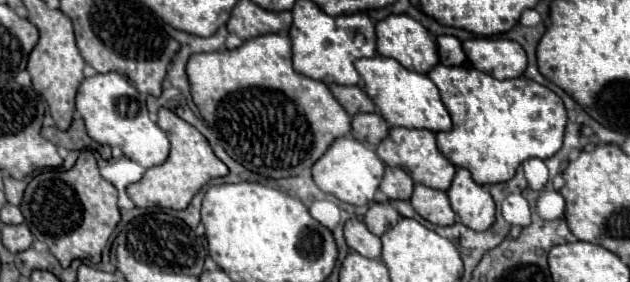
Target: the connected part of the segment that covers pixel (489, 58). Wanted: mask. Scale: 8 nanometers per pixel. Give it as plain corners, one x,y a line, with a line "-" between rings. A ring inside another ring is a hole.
471,38
463,42
469,62
497,80
519,78
527,68
527,56
521,44
503,38

